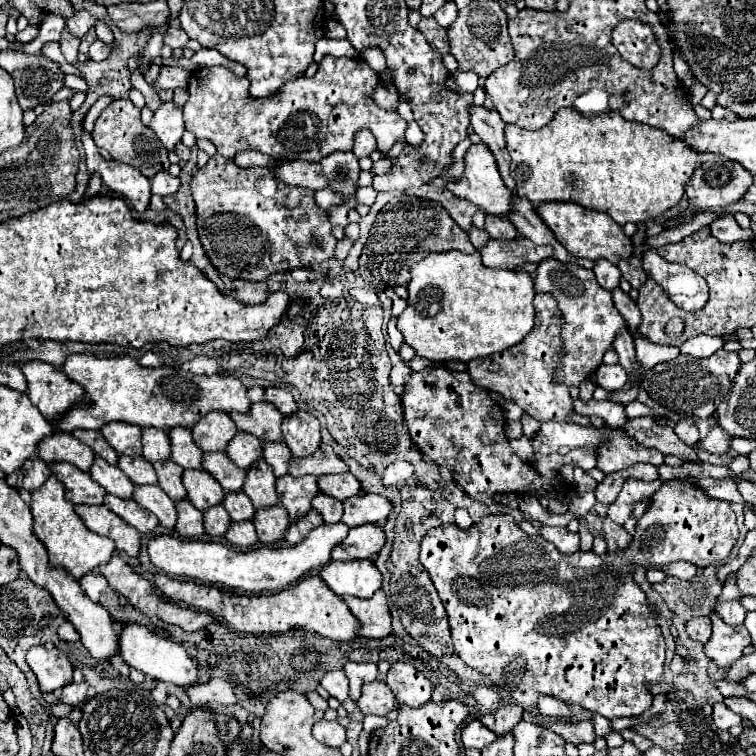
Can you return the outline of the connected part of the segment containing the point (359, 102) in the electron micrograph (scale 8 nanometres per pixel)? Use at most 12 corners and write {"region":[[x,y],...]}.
{"region":[[325,56],[269,98],[223,66],[197,68],[185,128],[233,158],[319,162],[407,122],[361,58]]}

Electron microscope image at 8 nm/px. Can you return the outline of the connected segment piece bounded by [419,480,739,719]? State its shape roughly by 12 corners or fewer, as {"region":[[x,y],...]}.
{"region":[[687,480],[623,550],[561,556],[509,514],[431,528],[455,654],[608,719],[663,682],[635,568],[723,562]]}

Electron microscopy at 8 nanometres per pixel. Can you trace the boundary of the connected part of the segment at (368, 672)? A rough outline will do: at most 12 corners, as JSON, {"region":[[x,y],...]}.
{"region":[[347,662],[349,696],[357,700],[361,686],[377,678],[377,664]]}

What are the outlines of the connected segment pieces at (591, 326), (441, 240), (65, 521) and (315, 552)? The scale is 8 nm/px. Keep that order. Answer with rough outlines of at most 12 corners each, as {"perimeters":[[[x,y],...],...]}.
{"perimeters":[[[539,262],[535,292],[563,314],[555,382],[579,386],[627,328],[591,270]],[[397,196],[359,258],[371,288],[407,286],[431,252],[475,252],[433,200]],[[55,476],[31,492],[33,534],[75,580],[113,556]],[[345,524],[289,548],[235,550],[161,534],[155,568],[241,592],[279,592],[331,560]]]}

